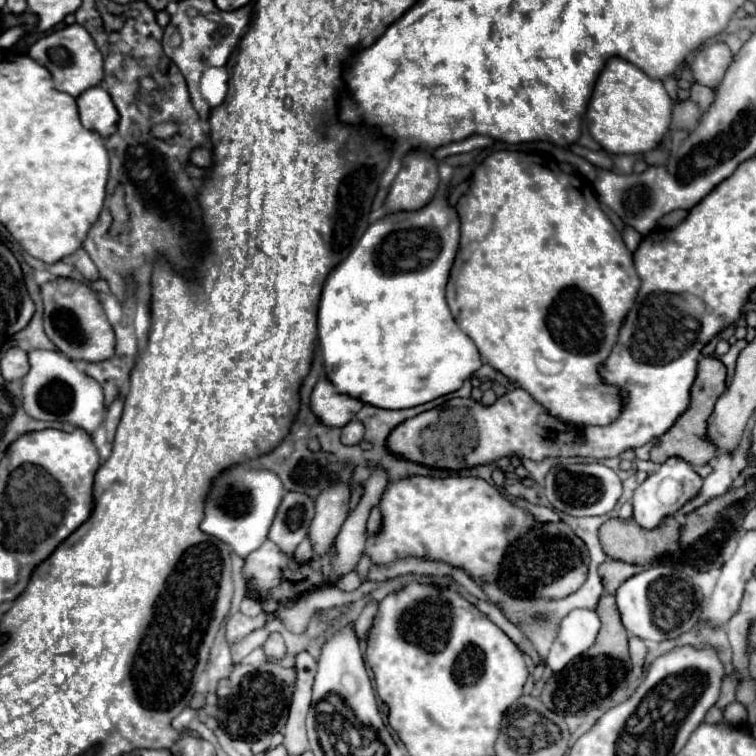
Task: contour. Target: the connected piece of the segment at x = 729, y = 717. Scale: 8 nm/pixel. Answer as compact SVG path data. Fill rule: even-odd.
M731 702L727 708L725 708L725 720L733 726L739 726L739 724L745 724L747 722L747 712L743 708L743 704L739 702Z

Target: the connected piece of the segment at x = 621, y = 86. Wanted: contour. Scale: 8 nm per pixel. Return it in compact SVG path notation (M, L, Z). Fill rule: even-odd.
M609 58L595 84L585 120L591 136L609 154L645 154L655 150L669 132L673 122L671 106L673 102L661 80L649 78L635 64L623 58Z

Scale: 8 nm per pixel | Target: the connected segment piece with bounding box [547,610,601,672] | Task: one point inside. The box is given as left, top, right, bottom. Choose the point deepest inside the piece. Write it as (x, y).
(577, 631)

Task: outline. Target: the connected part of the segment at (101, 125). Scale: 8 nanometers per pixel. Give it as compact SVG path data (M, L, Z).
M93 86L77 98L81 124L89 130L99 132L103 138L111 136L117 130L119 114L109 98L109 92L103 86Z

